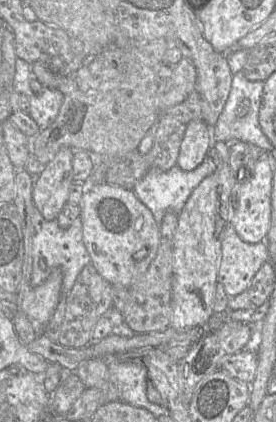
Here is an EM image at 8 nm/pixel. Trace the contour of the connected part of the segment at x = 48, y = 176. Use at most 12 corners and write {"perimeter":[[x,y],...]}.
{"perimeter":[[60,149],[35,178],[46,220],[69,202],[74,152]]}

